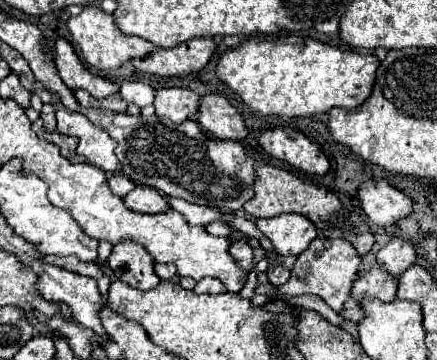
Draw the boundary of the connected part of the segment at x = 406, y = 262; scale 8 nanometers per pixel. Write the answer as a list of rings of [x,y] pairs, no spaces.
[[[394,237],[378,251],[378,263],[392,275],[402,275],[416,261],[416,249],[410,241]]]

